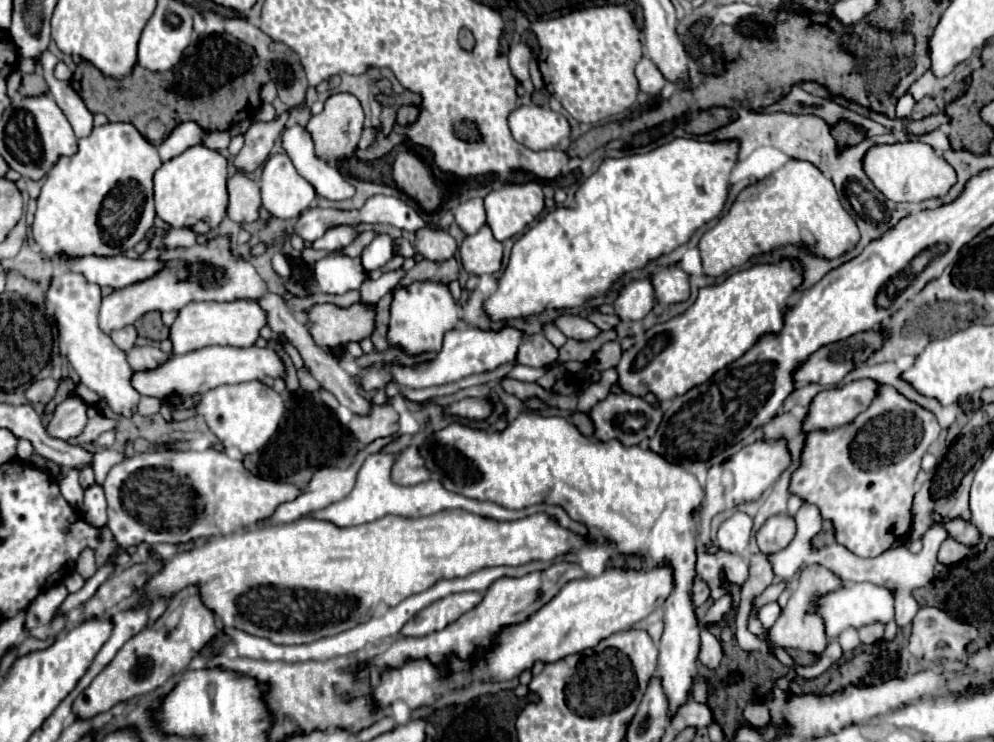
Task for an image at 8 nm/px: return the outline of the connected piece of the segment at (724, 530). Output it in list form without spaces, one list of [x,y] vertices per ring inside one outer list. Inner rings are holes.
[[[734,512],[728,520],[722,522],[718,528],[716,542],[722,550],[732,552],[732,554],[742,554],[744,548],[748,546],[752,532],[752,518],[744,512]]]

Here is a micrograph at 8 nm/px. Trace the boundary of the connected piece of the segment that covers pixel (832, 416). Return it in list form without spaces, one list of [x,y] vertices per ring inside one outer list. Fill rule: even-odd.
[[[866,378],[844,384],[842,388],[820,392],[810,404],[804,428],[808,432],[812,432],[814,428],[830,430],[852,422],[872,404],[872,400],[878,396],[878,388],[878,382]]]

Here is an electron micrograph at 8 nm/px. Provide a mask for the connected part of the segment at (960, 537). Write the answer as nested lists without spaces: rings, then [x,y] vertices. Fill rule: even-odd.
[[[950,520],[944,524],[944,528],[950,532],[952,538],[956,538],[958,542],[966,544],[966,546],[975,546],[978,544],[978,534],[976,534],[976,526],[970,522],[964,522],[964,520]]]

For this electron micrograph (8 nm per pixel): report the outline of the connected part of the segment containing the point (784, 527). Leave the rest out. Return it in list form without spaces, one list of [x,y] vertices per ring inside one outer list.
[[[788,514],[770,516],[756,534],[756,544],[762,554],[778,552],[790,544],[796,532],[796,522]]]

